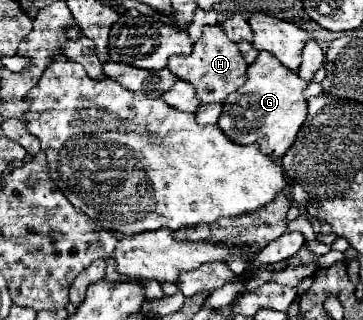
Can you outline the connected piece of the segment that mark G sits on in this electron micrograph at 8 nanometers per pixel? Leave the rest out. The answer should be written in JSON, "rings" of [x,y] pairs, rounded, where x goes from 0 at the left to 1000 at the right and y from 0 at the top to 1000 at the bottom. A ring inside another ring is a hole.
{"rings":[[[713,159],[702,197],[680,216],[680,259],[620,309],[603,403],[636,441],[653,441],[664,453],[708,441],[719,478],[769,497],[802,459],[818,409],[846,366],[846,316],[835,303],[840,278],[846,259],[829,253],[813,222],[785,216],[752,172]]]}

